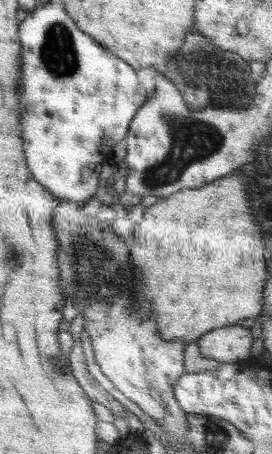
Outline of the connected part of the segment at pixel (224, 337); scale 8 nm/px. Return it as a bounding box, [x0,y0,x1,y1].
[195,323,252,363]

